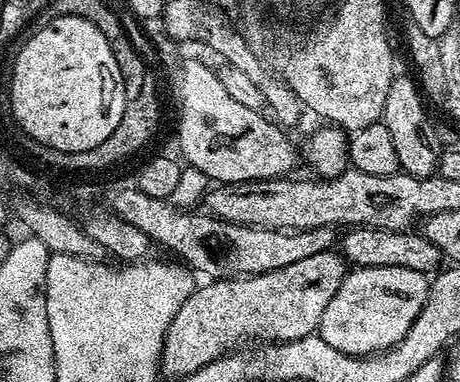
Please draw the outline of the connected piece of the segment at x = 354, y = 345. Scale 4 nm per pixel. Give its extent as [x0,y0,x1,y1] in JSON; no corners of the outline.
[318,267,429,355]

